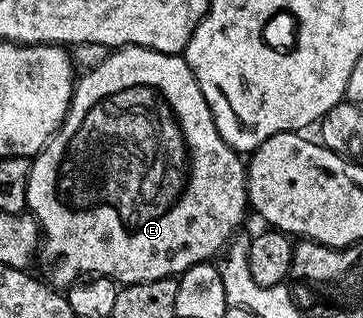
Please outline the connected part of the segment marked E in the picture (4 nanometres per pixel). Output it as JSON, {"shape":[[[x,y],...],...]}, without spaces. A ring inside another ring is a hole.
{"shape":[[[123,46],[114,49],[107,60],[99,64],[99,68],[86,70],[76,79],[73,99],[63,124],[51,136],[49,143],[35,155],[29,167],[27,210],[37,221],[43,250],[49,254],[62,254],[75,269],[82,270],[82,275],[111,278],[126,286],[179,276],[195,264],[216,259],[225,250],[233,236],[242,229],[245,210],[247,214],[250,209],[245,183],[247,166],[242,155],[232,150],[223,136],[219,136],[211,108],[207,108],[207,100],[203,100],[203,92],[197,81],[191,76],[185,76],[188,74],[189,66],[181,54],[164,54],[142,46]]]}

